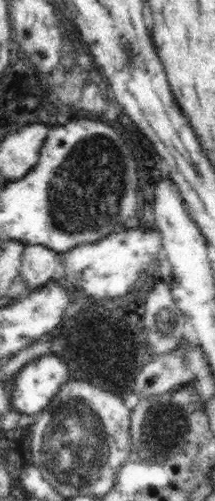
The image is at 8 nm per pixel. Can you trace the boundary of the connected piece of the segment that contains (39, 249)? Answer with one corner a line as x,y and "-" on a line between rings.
42,245
25,246
20,276
26,287
35,290
41,285
47,285
51,279
64,278
66,272
61,254

